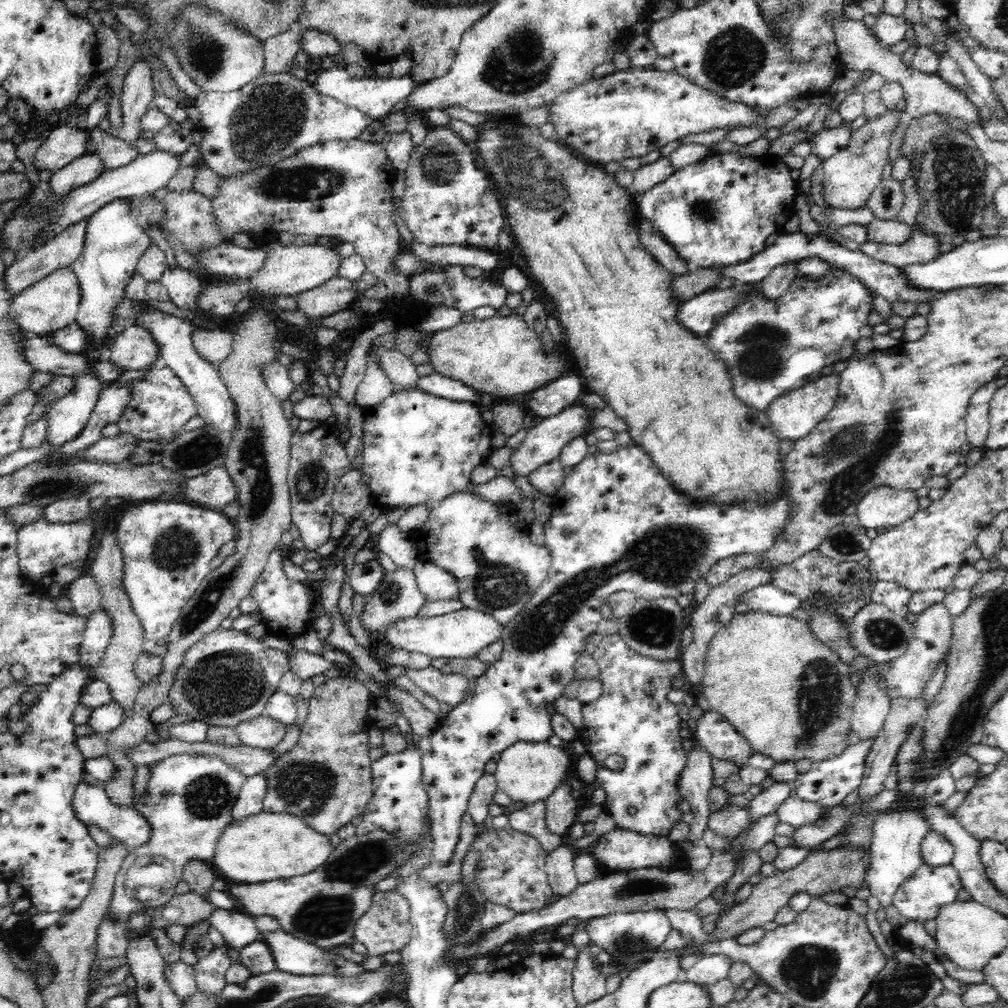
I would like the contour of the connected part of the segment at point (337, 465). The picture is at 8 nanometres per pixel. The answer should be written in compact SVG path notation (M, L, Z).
M321 423L311 431L294 432L291 438L291 458L287 466L287 479L291 492L291 519L296 524L305 550L312 555L316 548L328 542L330 524L334 516L331 496L336 481L351 468L344 443L340 443L339 431L327 423Z

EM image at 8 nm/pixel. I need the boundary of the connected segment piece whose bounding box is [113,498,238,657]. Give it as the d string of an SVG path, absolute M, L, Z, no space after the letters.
M181 499L153 500L121 513L113 538L124 559L124 590L142 623L144 652L166 655L168 637L182 607L210 572L210 561L220 547L237 534L236 524L222 511L204 510Z

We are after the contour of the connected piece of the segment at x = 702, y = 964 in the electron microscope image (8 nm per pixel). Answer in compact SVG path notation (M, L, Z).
M701 955L692 967L683 970L681 979L708 988L728 976L732 963L726 955Z

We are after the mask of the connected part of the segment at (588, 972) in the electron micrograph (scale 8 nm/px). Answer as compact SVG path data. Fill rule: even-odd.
M592 942L584 949L577 952L575 967L573 968L572 992L576 999L577 1006L583 1007L585 1004L594 1002L602 998L607 993L602 971L596 969L594 957L598 947L594 947Z

